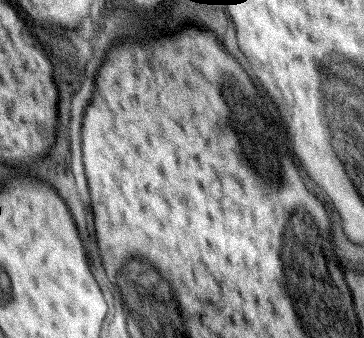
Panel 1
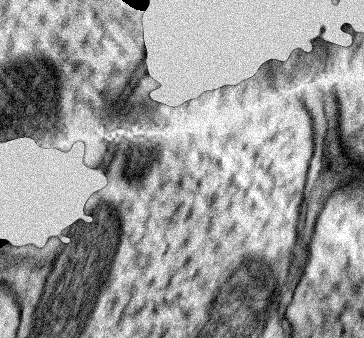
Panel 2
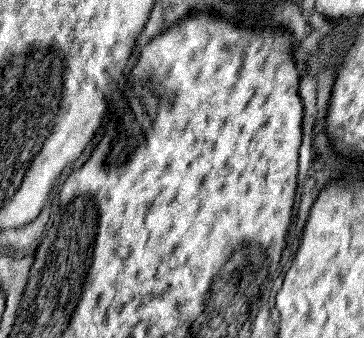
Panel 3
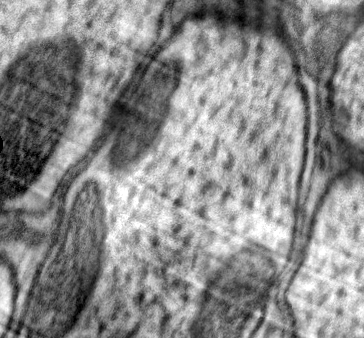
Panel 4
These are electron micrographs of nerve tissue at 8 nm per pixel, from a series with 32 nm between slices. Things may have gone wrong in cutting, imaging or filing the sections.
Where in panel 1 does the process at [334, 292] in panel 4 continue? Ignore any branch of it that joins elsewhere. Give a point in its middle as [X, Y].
[29, 266]

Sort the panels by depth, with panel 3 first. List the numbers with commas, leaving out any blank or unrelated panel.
3, 2, 1, 4

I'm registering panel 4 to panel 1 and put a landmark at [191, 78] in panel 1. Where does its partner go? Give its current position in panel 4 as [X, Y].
[205, 66]

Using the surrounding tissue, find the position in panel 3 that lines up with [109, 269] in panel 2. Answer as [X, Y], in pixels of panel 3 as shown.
[91, 262]

